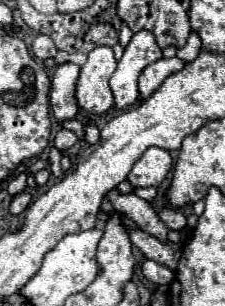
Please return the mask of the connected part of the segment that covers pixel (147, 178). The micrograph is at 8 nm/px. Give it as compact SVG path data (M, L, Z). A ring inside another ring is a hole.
M148 148L138 164L132 168L128 180L138 186L138 188L146 188L146 186L160 186L162 180L168 176L172 168L172 156L168 150L162 148Z

